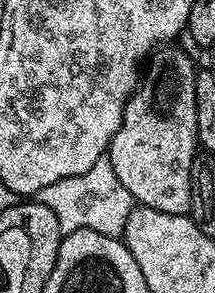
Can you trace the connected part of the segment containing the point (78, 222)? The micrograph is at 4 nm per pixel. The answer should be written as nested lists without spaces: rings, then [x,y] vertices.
[[[107,159],[99,160],[89,171],[71,178],[59,179],[51,186],[43,187],[35,196],[43,207],[48,207],[55,219],[59,219],[62,234],[74,233],[80,229],[99,231],[108,237],[120,238],[125,231],[125,224],[135,208],[131,191],[119,183],[115,167]]]

